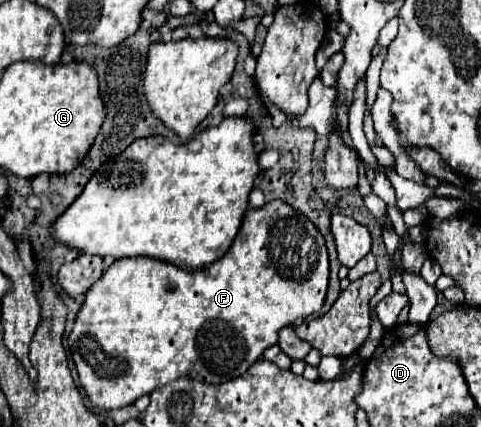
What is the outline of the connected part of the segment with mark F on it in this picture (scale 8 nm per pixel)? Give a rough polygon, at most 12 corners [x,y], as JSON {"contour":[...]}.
{"contour":[[273,200],[185,272],[115,260],[67,344],[91,402],[245,374],[321,310],[317,226]]}

